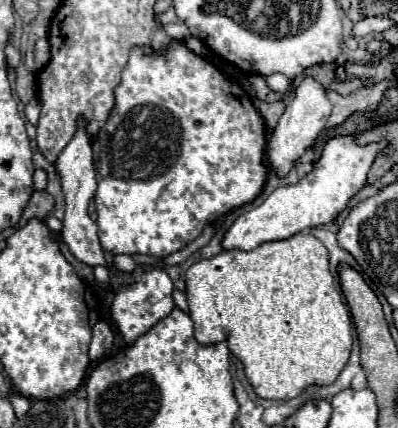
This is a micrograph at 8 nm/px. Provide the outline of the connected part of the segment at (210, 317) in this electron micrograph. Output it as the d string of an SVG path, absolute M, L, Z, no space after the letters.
M309 232L287 240L265 242L251 252L223 250L209 260L193 264L187 274L189 316L195 322L199 344L227 340L229 350L243 362L245 376L257 396L269 400L291 400L309 386L329 386L345 368L351 354L351 316L329 270L327 248Z

